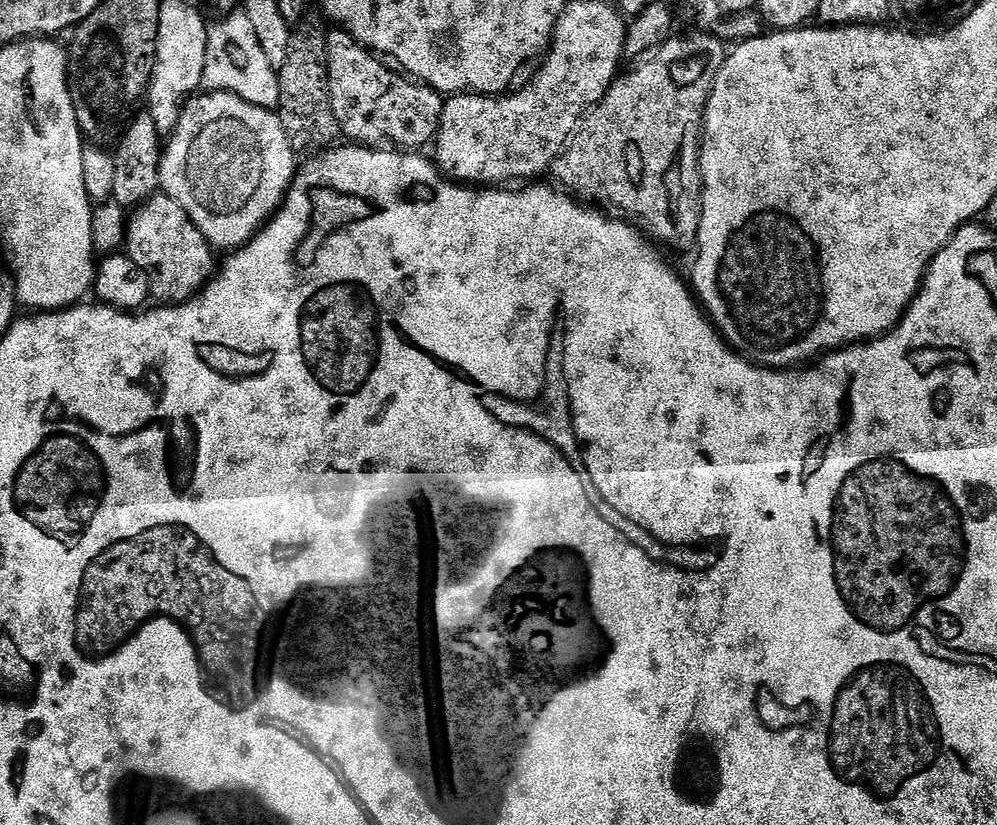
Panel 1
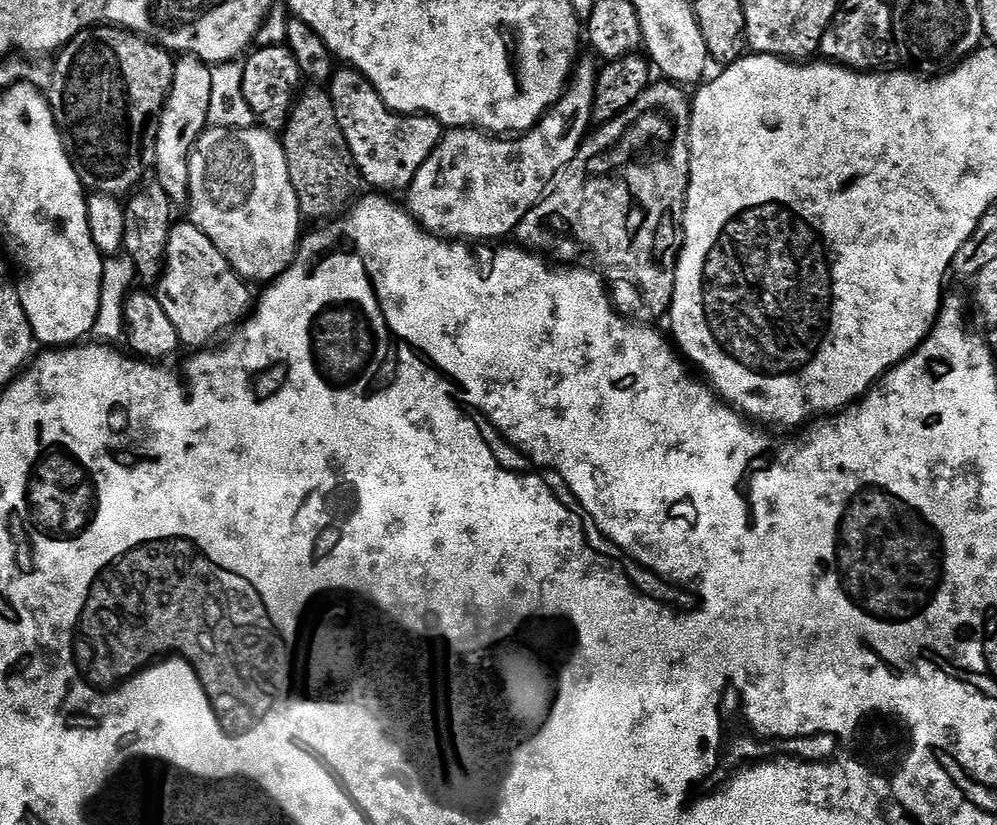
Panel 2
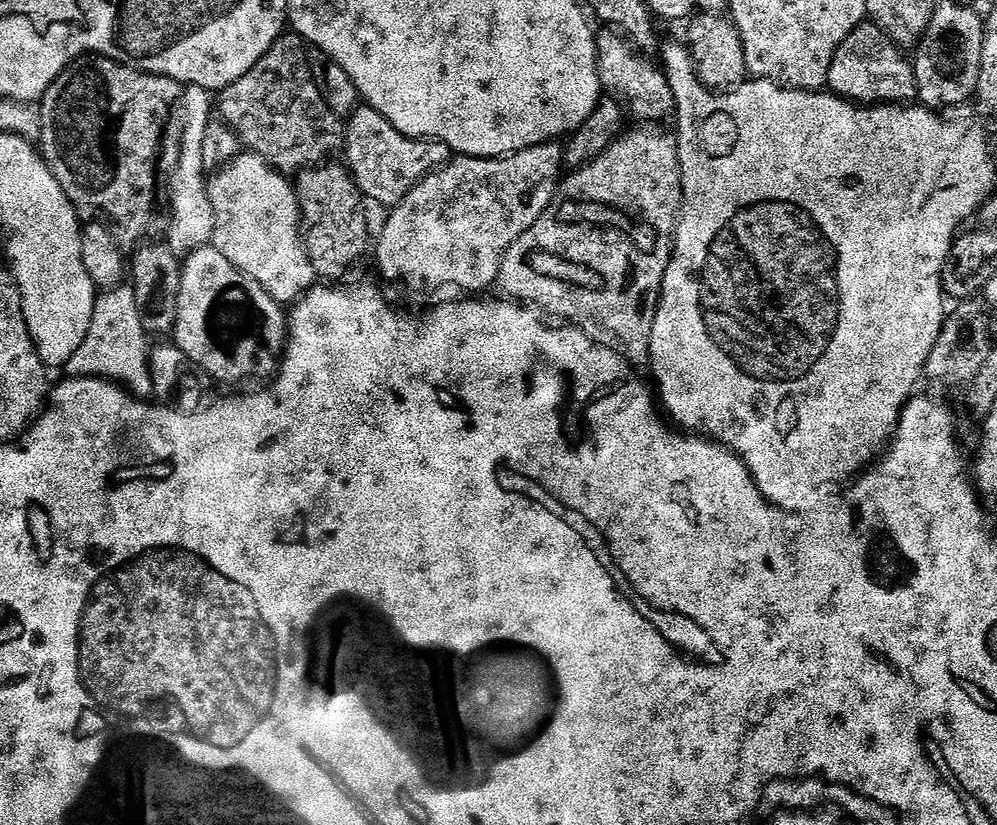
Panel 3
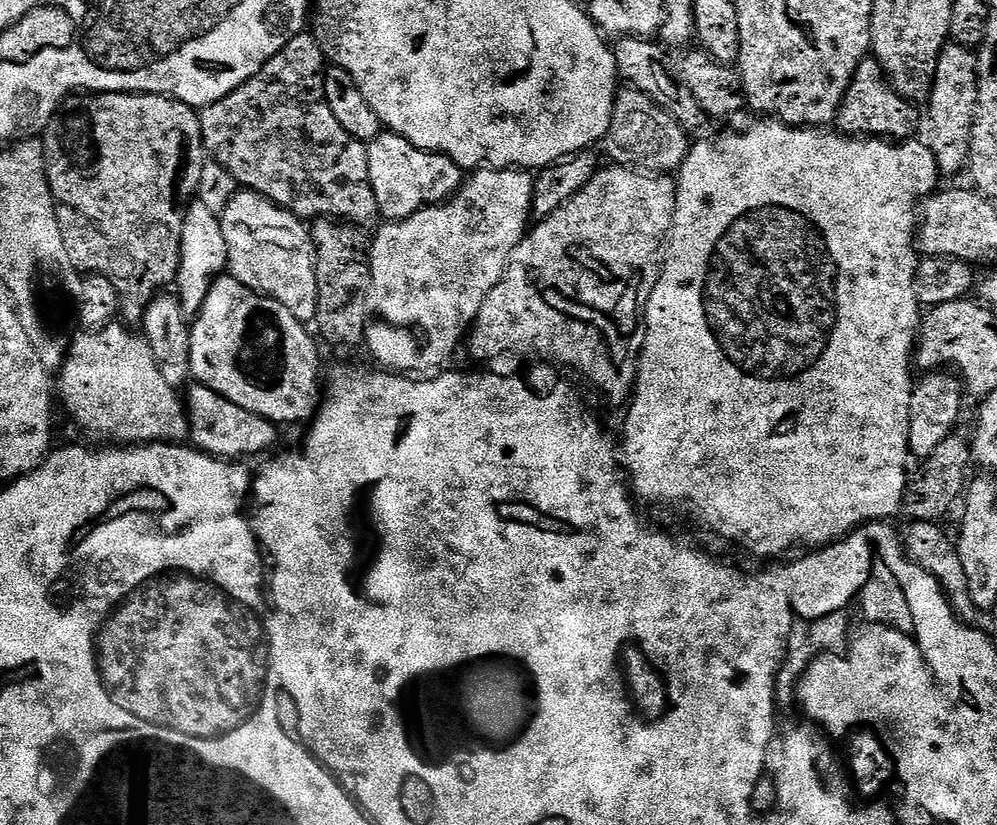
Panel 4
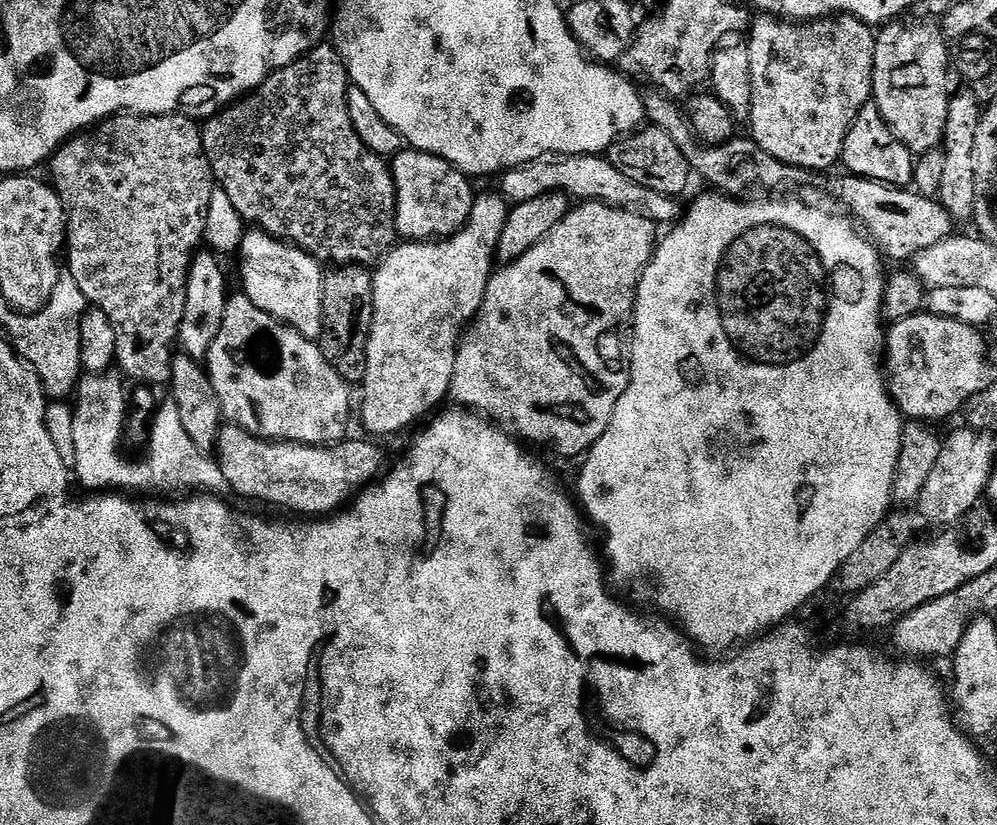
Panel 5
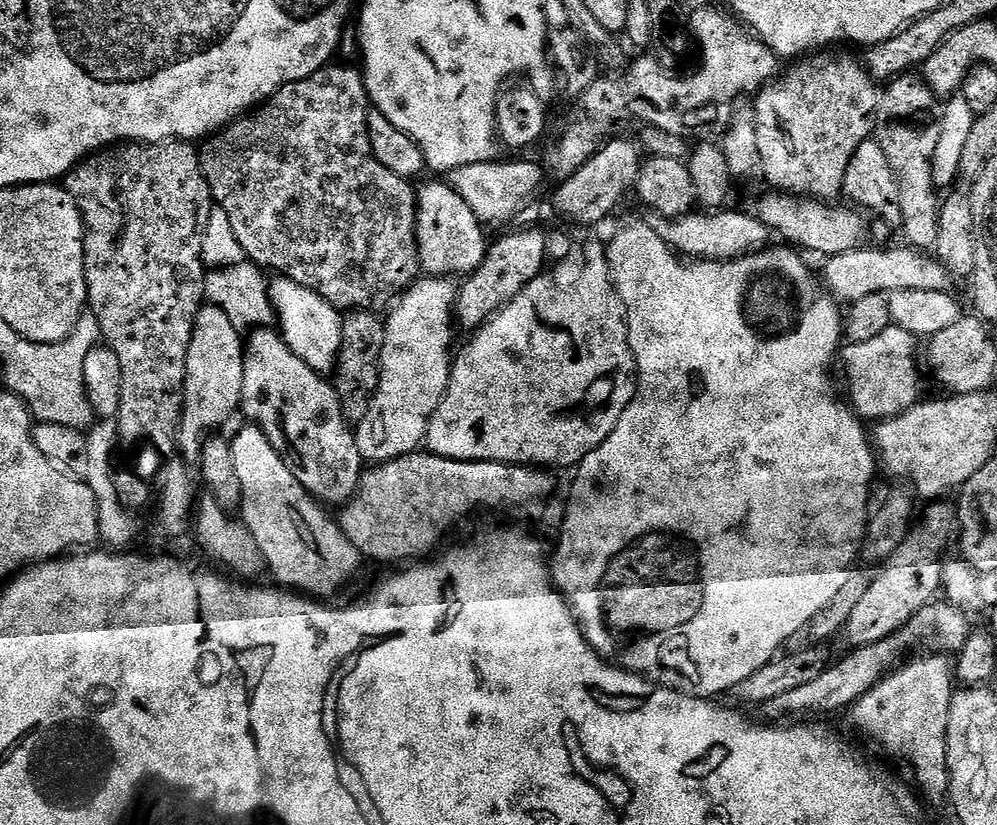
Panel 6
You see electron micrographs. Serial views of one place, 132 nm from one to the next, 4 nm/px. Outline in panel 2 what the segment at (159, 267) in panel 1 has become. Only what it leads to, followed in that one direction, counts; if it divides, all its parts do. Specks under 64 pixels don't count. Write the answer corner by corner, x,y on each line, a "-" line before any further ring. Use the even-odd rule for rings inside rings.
173,223
166,242
164,271
160,273
154,294
162,302
162,310
166,310
166,318
174,322
181,345
188,347
189,344
192,350
207,349
229,329
239,325
254,307
254,292
252,296
247,287
251,288
243,276
237,276
230,262
226,262
214,242
210,242
196,224

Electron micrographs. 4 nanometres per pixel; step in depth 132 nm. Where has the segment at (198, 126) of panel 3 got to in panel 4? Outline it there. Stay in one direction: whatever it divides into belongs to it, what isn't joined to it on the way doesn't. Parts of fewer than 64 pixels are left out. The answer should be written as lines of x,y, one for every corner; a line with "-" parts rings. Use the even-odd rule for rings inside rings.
193,202
188,206
188,214
182,232
182,254
180,255
180,273
176,275
175,291
180,297
180,305
184,315
196,318
202,311
206,302
206,294
210,294
210,286
217,276
221,275
228,267
228,251
226,250
226,234
221,217
214,214
205,204

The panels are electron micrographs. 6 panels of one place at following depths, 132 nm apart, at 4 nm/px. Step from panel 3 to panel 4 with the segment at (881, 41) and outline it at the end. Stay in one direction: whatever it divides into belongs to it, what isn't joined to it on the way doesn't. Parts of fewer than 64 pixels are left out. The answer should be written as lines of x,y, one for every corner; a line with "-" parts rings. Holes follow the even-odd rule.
866,58
858,66
858,70
842,98
834,124
843,135
853,138
883,138
889,142
908,142
917,135
922,119
921,113
919,111
916,113
915,108
917,107
911,101
903,100
895,92
892,85
888,83
880,63
875,58

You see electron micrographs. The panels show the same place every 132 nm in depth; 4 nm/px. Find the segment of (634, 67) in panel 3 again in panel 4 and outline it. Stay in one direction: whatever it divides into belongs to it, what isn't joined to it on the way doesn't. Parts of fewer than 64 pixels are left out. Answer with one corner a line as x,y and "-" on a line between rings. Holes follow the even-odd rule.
621,87
616,93
610,130
602,141
602,148
608,151
613,165
645,174
672,174
688,157
690,140
684,137
684,128
674,117
667,116
652,104
655,103
649,102
635,88

